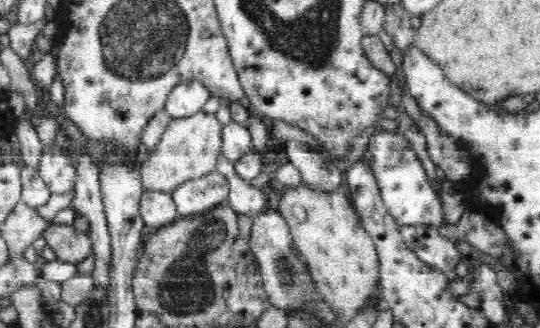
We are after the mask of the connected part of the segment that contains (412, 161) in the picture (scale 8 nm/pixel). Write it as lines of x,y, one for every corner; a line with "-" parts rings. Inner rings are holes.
392,129
386,132
378,132
372,139
367,141
364,158
378,184
378,190
388,212
398,222
398,225
419,225
440,227
443,222
443,207
438,193
430,185
424,165
420,162
416,151
410,141

